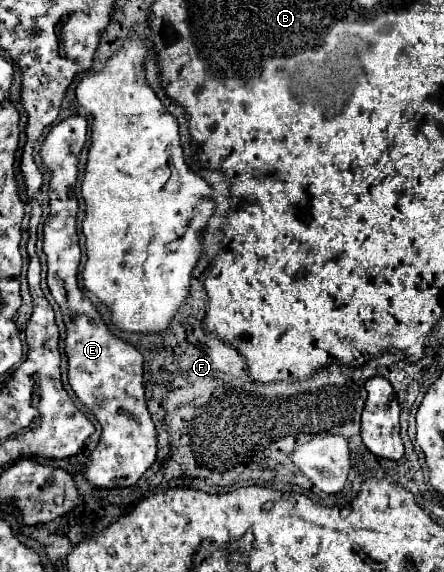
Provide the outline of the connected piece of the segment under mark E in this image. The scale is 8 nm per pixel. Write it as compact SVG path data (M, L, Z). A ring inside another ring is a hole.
M68 117L56 123L42 143L42 163L52 171L50 213L44 223L44 253L48 259L48 289L66 313L66 355L68 381L76 397L92 411L102 425L102 435L86 459L86 481L100 489L134 485L156 459L156 429L144 403L142 353L116 337L102 321L94 303L78 287L80 245L76 233L78 199L74 185L78 179L78 155L86 143L88 123L84 117Z

